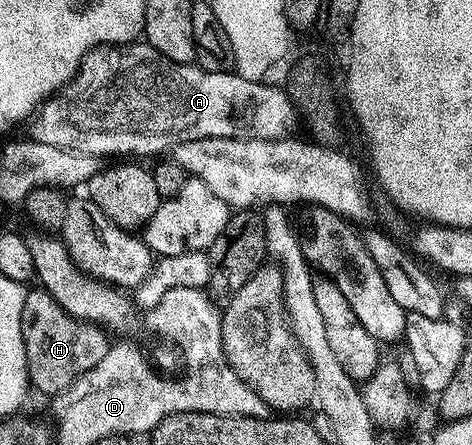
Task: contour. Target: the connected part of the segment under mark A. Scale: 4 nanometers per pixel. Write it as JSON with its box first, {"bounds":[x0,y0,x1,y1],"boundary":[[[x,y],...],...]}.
{"bounds":[40,42,296,158],"boundary":[[[131,42],[128,44],[102,44],[98,48],[93,48],[89,54],[84,57],[82,64],[78,68],[71,80],[63,84],[57,91],[50,93],[40,105],[40,114],[42,112],[42,135],[40,140],[48,146],[56,146],[60,150],[69,152],[79,152],[89,156],[105,158],[105,156],[114,156],[110,158],[142,158],[138,156],[154,156],[166,154],[171,150],[177,149],[183,144],[192,142],[198,138],[240,138],[241,140],[284,140],[291,135],[294,128],[294,116],[296,120],[296,109],[293,100],[285,91],[282,92],[272,85],[266,84],[262,80],[249,80],[233,72],[206,72],[199,68],[197,63],[177,64],[164,54],[160,54],[151,44],[145,42]]]}

